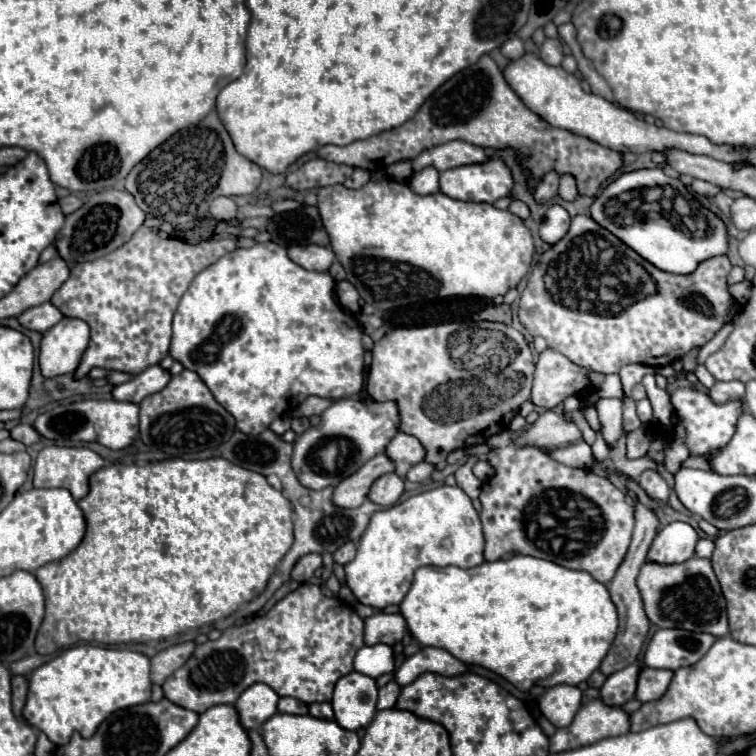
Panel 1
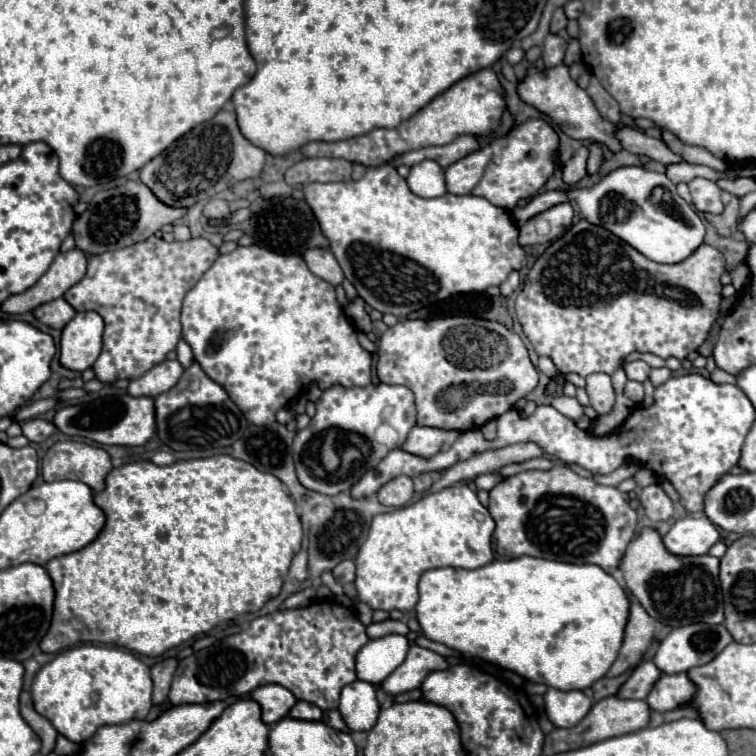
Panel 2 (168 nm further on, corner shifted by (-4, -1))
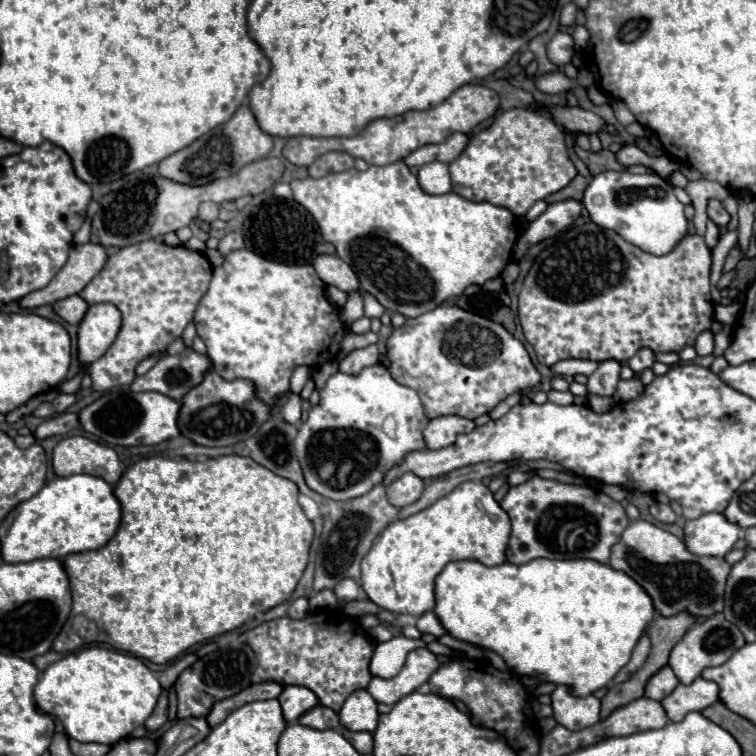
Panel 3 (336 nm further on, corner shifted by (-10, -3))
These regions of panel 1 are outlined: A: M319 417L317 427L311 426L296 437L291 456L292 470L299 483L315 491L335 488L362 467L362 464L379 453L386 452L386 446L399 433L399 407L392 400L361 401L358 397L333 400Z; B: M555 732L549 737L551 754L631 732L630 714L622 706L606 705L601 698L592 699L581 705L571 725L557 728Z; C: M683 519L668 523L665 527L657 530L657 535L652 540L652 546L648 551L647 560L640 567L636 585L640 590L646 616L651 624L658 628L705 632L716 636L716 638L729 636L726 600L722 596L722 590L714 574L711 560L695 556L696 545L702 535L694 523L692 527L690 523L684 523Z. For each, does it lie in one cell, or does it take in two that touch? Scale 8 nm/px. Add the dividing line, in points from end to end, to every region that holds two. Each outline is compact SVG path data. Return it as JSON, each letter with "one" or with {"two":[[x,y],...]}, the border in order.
{"A":"one","B":"one","C":{"two":[[695,556],[691,556],[685,561],[674,563],[646,560]]}}

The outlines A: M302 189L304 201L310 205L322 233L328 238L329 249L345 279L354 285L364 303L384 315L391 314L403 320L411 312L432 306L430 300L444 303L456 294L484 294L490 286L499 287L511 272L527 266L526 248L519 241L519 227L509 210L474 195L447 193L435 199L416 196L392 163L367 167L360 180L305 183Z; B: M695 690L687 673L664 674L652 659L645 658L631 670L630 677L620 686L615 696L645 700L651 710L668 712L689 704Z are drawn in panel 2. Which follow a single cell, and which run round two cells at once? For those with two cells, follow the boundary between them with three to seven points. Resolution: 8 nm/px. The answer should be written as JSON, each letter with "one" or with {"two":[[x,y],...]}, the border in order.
{"A":"one","B":{"two":[[663,673],[651,686],[645,699]]}}

